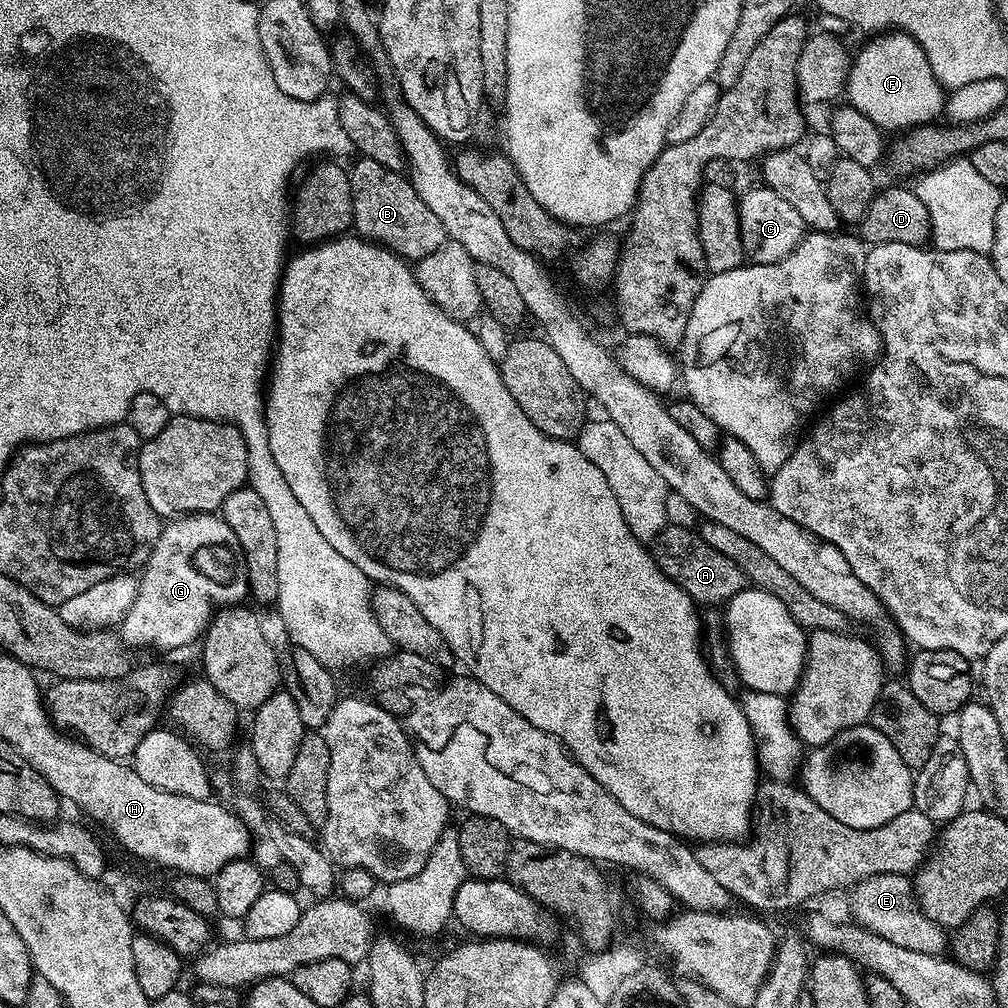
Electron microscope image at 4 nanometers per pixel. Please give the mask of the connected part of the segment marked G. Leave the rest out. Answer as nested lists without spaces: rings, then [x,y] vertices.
[[[194,512],[191,516],[169,519],[160,529],[160,537],[138,576],[138,594],[134,606],[118,625],[120,636],[133,650],[157,648],[160,652],[172,652],[184,648],[203,637],[212,622],[214,613],[221,606],[236,606],[243,596],[247,597],[248,575],[244,569],[244,558],[240,555],[234,530],[216,512]]]

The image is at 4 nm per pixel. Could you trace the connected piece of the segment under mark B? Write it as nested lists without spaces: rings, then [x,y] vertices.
[[[357,159],[356,165],[351,165],[350,175],[352,177],[352,222],[355,235],[371,240],[374,244],[379,244],[381,248],[389,248],[396,256],[403,256],[409,262],[415,262],[426,258],[426,254],[434,254],[438,246],[442,246],[448,240],[446,230],[442,222],[418,198],[414,190],[411,179],[407,175],[390,170],[386,166],[381,166],[379,162],[373,160]]]

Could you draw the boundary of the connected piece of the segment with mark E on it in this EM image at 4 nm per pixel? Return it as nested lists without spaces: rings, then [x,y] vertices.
[[[878,874],[855,885],[847,893],[851,919],[860,927],[894,942],[894,946],[903,946],[906,950],[918,950],[918,954],[939,956],[949,947],[950,936],[939,928],[920,908],[916,900],[914,884],[908,876],[898,874]]]

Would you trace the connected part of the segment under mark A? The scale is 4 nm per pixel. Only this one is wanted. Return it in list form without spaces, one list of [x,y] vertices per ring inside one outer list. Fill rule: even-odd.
[[[663,528],[651,541],[650,551],[656,560],[656,565],[666,573],[673,582],[686,594],[695,600],[697,605],[724,606],[734,598],[743,588],[749,587],[750,581],[744,572],[726,554],[718,554],[714,546],[710,546],[700,536],[699,531],[688,528]]]

